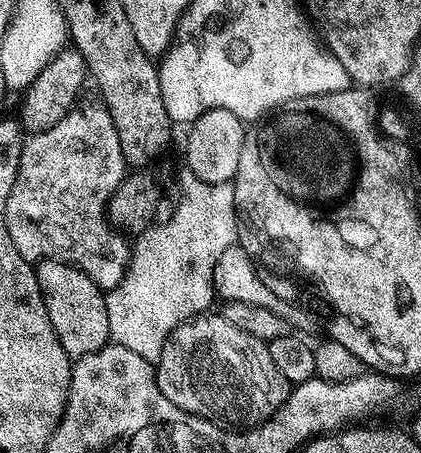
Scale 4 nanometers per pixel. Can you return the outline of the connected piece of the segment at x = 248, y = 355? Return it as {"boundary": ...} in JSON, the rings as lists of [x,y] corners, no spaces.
{"boundary":[[[220,312],[192,317],[171,331],[156,361],[157,386],[175,407],[237,431],[254,428],[284,403],[291,383],[275,367],[266,342],[239,331]]]}

